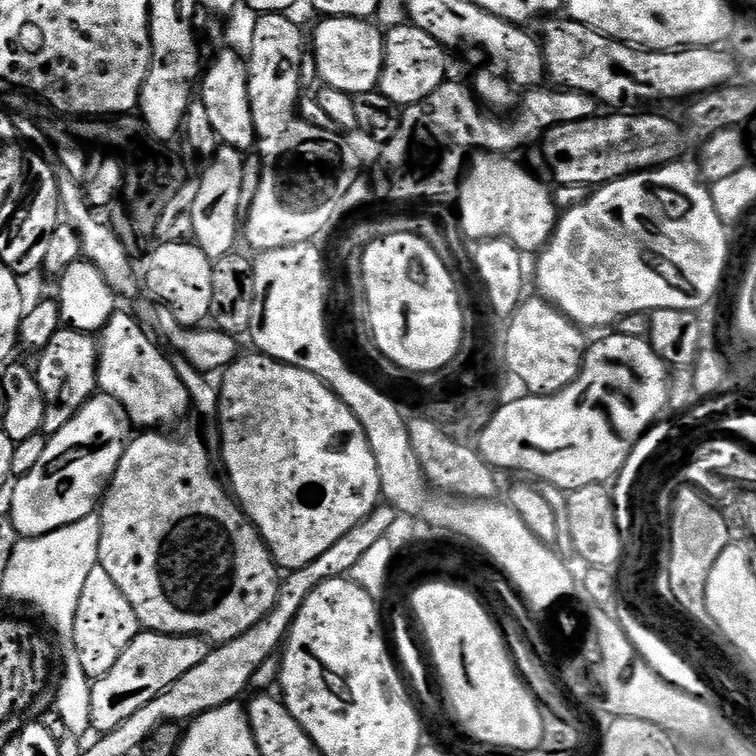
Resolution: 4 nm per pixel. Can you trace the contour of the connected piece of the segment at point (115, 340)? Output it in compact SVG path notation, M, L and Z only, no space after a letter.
M117 310L115 314L110 318L110 322L106 325L106 327L99 333L98 336L98 345L99 345L99 364L97 366L97 378L96 383L98 385L99 391L103 393L103 395L112 397L113 400L116 401L117 405L122 409L123 415L127 417L129 421L132 420L137 424L137 429L140 430L156 430L161 426L168 426L164 424L172 424L175 422L179 416L184 416L189 414L190 412L190 401L188 398L187 390L182 382L179 381L178 374L175 373L175 368L172 365L171 359L165 354L162 349L159 348L158 345L155 344L154 341L148 337L148 332L143 328L142 325L139 324L138 321L135 320L134 317L131 316L130 313L124 312L124 310Z

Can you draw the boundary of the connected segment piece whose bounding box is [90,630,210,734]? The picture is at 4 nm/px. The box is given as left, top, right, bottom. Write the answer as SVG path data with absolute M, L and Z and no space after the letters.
M141 630L122 651L122 656L110 671L94 680L90 694L91 727L97 728L100 734L114 730L114 726L126 722L134 710L146 706L150 698L158 698L166 686L178 682L182 674L194 670L194 666L198 666L209 651L209 641L203 636L171 636L165 632Z

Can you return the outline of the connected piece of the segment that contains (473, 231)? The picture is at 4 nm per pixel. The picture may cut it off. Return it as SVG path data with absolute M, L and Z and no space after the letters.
M480 154L471 161L458 185L460 224L472 242L503 237L522 253L536 254L556 229L558 207L553 200L553 189L512 160L515 159L504 154Z

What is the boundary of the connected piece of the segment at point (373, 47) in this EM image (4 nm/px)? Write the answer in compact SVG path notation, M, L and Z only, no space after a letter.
M330 16L319 22L310 56L316 59L316 72L324 79L323 83L334 90L347 92L351 97L377 91L384 72L385 33L379 32L368 20Z

